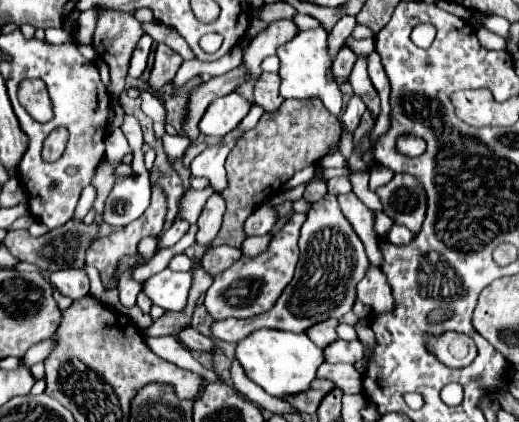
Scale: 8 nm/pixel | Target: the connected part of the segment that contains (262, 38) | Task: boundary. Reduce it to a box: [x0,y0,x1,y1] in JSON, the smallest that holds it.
[238,20,298,98]

